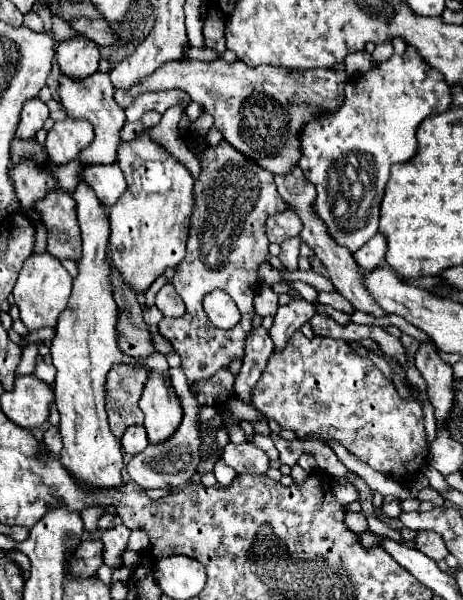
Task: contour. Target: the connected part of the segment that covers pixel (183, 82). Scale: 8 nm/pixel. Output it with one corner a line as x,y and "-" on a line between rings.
178,59
172,63
164,63
162,67
158,67
158,71
142,77
136,85
132,85
128,89
116,89
114,101
122,109
126,109
126,107
130,107
130,103
134,103
134,99
138,95
142,95
146,91
184,89
192,97
194,103
204,107
214,117
214,125
224,135
224,139
228,143
232,143
232,147
236,147
244,155
250,155
250,159
254,159
256,163
260,163
262,167
266,167
272,173
286,173
286,171
290,171
290,167
294,167
298,163
298,155
300,155
298,129
302,127
302,123
306,123
306,119
312,119
318,113
332,111
334,107
338,107
342,103
342,89
346,85
346,79
348,79
348,75
344,71
336,71
336,69
286,71
286,67
270,67
270,65
248,67
242,61
226,63
224,59
216,59
216,61
204,63
204,61

